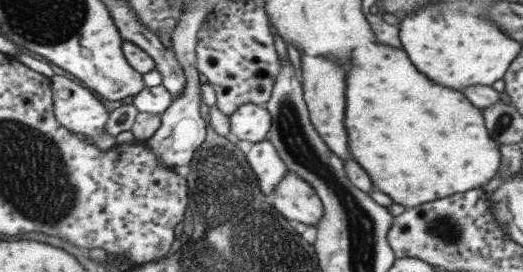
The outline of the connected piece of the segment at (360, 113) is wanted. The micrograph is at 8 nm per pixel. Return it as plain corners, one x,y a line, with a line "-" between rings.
376,45
376,51
372,51
372,59
366,59
364,63
358,63
358,59
352,57
352,63
348,65
348,71
346,71
346,119
344,119
344,125
351,158
364,170
364,173
368,174
373,189
385,193
393,203
399,203
406,209
435,199
442,199
448,195
454,195
454,193
464,193
464,191
482,187
486,181
490,181
496,175
498,165
500,165
500,152
498,152
500,145
488,136
480,108
476,108
466,101
461,90
454,91
454,89
436,85
430,79
426,79
422,73
418,73
414,69
414,65
408,61
404,50
400,51
400,49
388,45
386,47

